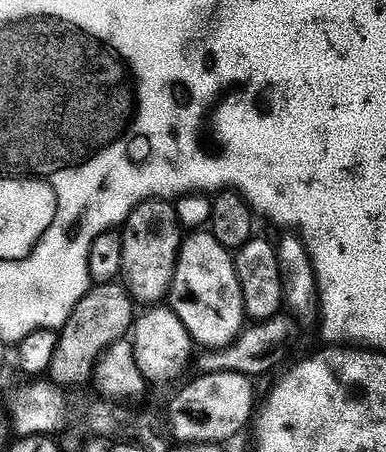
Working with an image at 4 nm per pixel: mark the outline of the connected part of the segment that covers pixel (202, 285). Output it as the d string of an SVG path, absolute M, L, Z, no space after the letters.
M209 231L190 232L181 242L181 256L177 258L177 270L167 301L194 342L200 348L202 345L205 351L228 348L247 325L243 291L239 287L233 258L234 254L223 248Z

